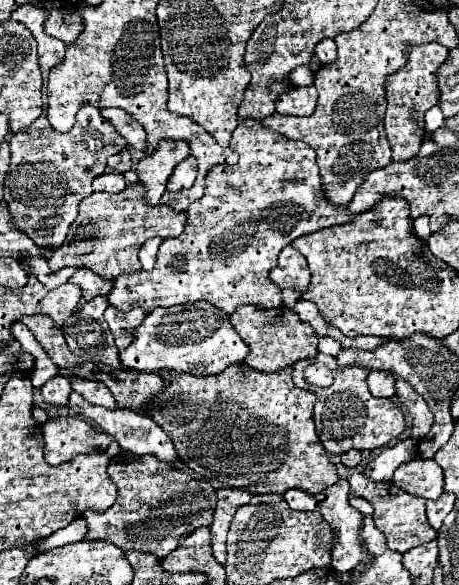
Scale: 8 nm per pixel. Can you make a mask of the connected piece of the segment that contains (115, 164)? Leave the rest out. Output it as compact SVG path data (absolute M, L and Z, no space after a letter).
M122 149L120 153L108 157L108 167L114 171L114 173L124 173L132 167L132 159L130 159L130 153L128 149Z

